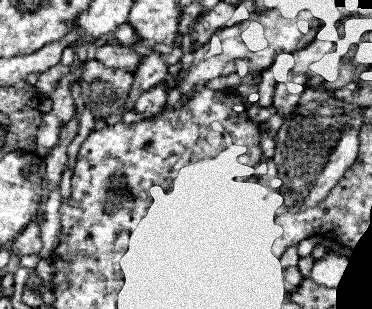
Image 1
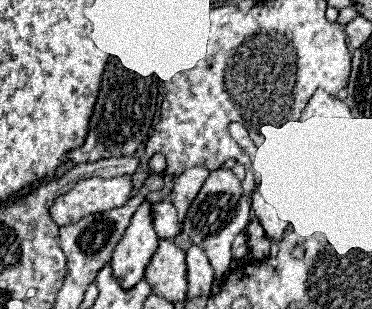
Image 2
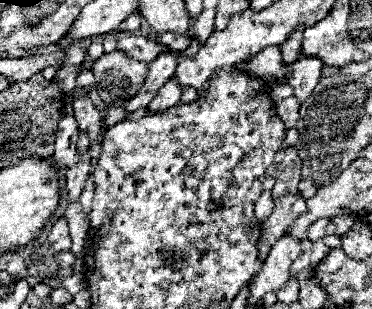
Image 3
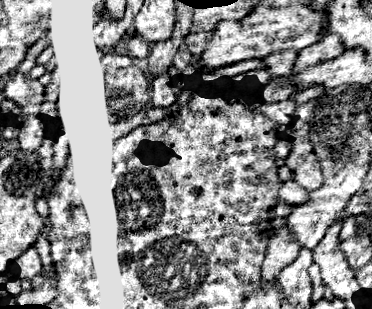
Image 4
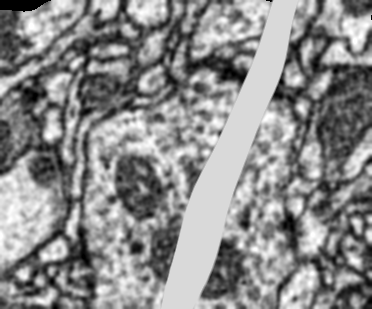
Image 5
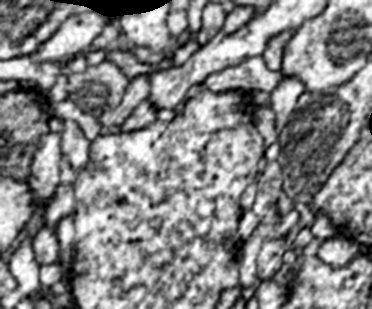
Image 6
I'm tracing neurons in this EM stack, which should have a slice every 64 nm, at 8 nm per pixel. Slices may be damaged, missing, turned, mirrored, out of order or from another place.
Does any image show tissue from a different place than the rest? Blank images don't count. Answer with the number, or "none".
2

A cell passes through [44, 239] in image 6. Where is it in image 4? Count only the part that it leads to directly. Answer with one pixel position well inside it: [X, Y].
[29, 265]

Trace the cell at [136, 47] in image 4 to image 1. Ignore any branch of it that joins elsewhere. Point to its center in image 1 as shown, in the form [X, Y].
[125, 34]

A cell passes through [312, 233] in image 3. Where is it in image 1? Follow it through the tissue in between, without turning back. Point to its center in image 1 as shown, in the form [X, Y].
[291, 257]

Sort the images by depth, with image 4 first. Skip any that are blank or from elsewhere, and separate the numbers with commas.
4, 5, 1, 3, 6

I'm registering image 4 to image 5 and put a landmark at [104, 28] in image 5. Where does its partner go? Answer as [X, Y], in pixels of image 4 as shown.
[110, 39]

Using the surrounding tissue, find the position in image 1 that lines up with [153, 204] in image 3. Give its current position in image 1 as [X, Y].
[125, 212]

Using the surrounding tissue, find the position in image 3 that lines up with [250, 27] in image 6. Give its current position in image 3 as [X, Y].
[268, 13]

